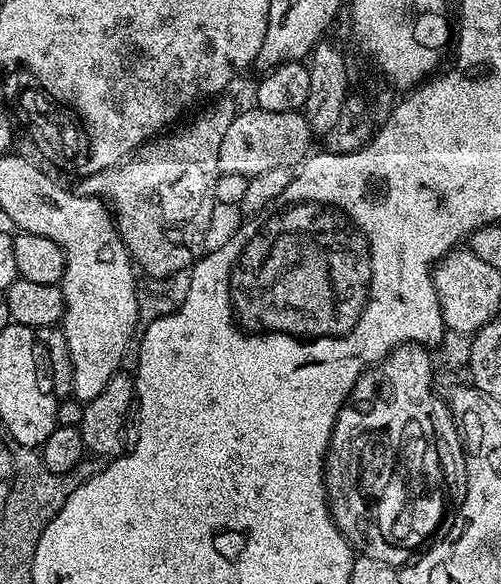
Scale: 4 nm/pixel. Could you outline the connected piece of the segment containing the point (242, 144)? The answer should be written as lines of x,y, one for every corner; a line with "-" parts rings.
257,106
251,108
251,112
239,111
232,126
228,126
228,134
224,134
220,142
219,173
240,174
249,178
264,174
264,170
272,170
276,166
294,168
301,165
311,151
312,139
310,124
305,115
301,111
263,112

